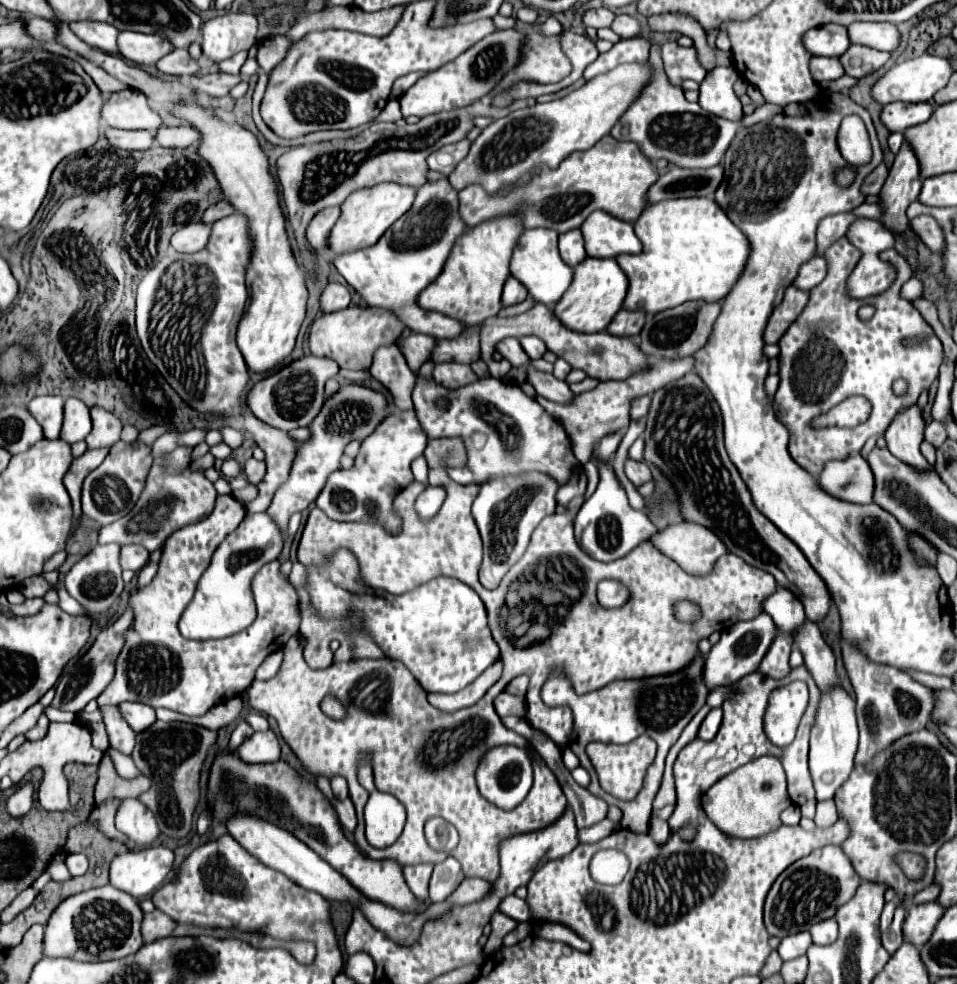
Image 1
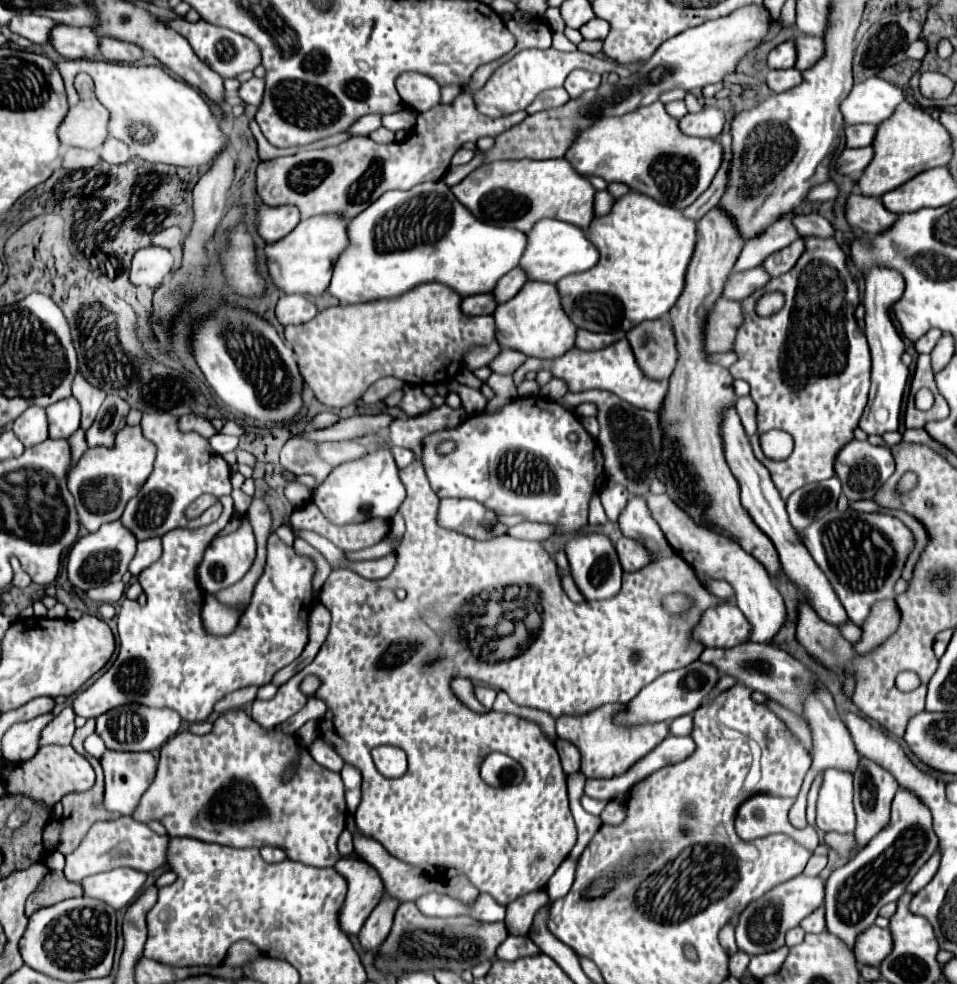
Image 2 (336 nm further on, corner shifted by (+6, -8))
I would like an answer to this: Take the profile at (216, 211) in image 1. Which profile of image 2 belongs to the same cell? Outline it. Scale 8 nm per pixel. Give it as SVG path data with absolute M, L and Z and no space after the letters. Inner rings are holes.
M180 228L162 230L162 232L158 232L158 234L152 238L152 244L154 244L154 246L162 246L162 248L168 248L168 250L178 248L180 242L182 242L182 232L180 232Z

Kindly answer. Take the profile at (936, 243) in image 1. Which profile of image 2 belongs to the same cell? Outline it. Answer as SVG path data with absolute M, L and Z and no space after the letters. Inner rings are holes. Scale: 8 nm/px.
M852 192L846 200L846 220L852 228L860 228L864 232L882 232L896 222L896 214L884 208L880 198L868 198L858 192Z

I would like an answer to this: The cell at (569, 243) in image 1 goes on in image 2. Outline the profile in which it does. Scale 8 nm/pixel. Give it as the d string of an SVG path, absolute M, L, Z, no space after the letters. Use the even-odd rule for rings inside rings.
M520 268L510 270L510 274L504 274L504 278L498 280L498 286L494 286L494 290L490 292L490 294L494 294L494 302L502 304L502 302L514 298L526 280L528 278Z

